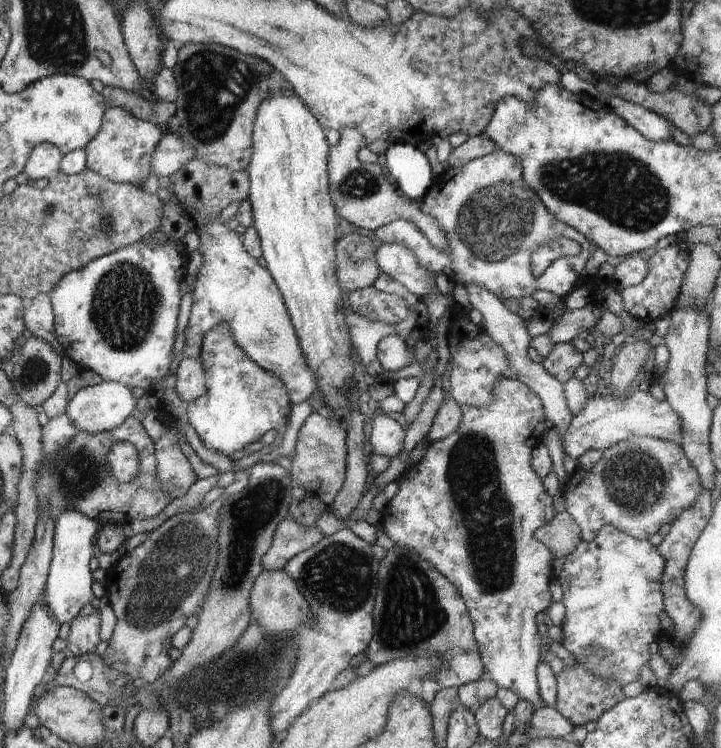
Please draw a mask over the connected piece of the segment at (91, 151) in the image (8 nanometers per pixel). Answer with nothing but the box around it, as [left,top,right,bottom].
[86,107,163,190]

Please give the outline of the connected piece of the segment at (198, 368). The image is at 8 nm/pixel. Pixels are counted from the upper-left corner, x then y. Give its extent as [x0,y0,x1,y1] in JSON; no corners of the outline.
[175,357,206,402]

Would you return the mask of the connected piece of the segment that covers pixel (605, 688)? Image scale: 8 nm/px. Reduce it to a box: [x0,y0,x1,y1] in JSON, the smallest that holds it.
[555,661,625,727]

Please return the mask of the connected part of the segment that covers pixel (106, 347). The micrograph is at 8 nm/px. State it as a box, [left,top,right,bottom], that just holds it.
[49,240,187,393]

